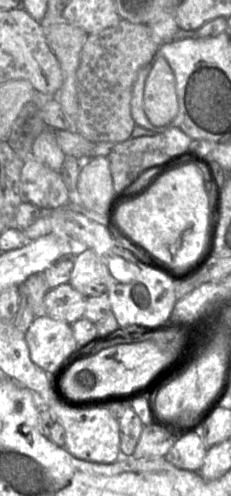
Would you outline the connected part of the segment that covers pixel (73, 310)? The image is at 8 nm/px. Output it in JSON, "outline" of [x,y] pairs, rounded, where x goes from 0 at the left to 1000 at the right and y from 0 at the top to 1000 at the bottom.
{"outline":[[[303,571],[216,583],[186,609],[186,633],[290,653],[316,653],[364,639],[377,601]]]}

